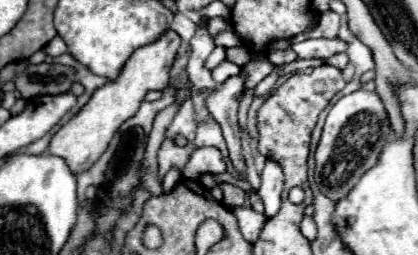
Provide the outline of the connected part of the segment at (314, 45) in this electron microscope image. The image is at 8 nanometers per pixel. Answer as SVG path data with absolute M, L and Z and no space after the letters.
M312 38L312 40L304 40L304 42L296 42L292 44L292 50L296 52L298 60L312 60L312 58L330 58L338 52L346 50L346 44L342 40L326 40L326 38Z

